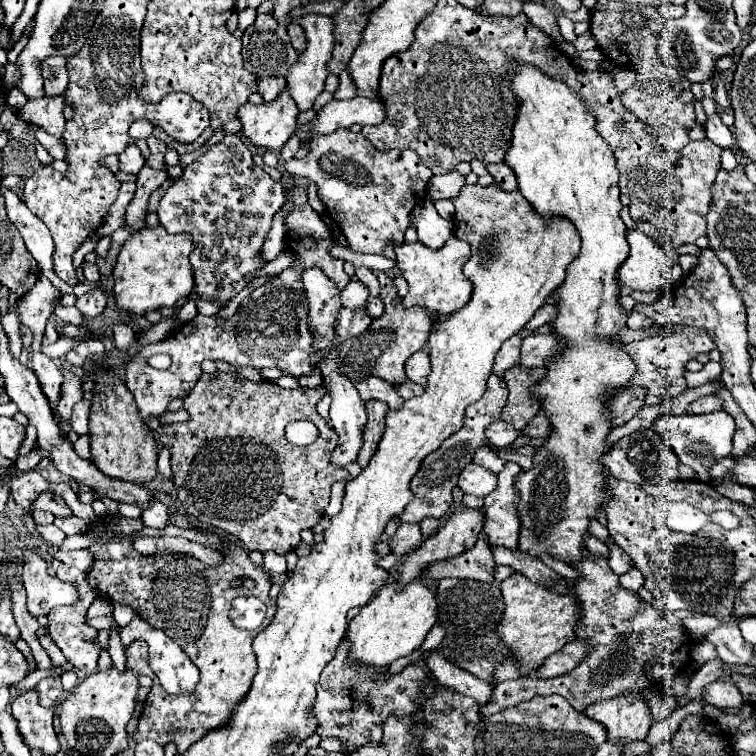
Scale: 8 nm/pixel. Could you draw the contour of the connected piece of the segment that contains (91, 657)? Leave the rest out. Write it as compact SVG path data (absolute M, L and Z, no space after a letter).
M61 566L57 570L57 576L63 580L63 582L71 582L75 584L77 592L79 592L79 600L75 604L69 604L69 606L59 606L59 608L53 608L49 612L49 634L53 638L53 642L61 648L61 652L65 654L65 658L73 664L73 668L77 668L79 672L83 674L95 674L97 672L97 658L99 658L99 652L101 652L101 646L97 642L97 630L87 626L85 624L85 614L87 614L87 608L89 604L95 600L95 592L91 590L91 586L87 584L85 580L85 574L79 572L77 568L69 568L69 566Z

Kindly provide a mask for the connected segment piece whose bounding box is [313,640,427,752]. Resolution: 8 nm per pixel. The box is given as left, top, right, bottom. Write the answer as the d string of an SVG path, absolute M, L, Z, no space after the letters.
M339 644L335 658L325 666L321 672L321 680L317 684L317 700L315 700L315 718L319 722L317 734L319 736L339 736L345 740L345 750L351 752L357 746L367 744L369 740L381 740L381 722L389 716L405 716L419 712L417 710L417 696L421 686L425 684L425 670L417 664L409 664L403 672L391 676L383 684L371 682L379 672L373 668L359 668L347 664L347 644Z

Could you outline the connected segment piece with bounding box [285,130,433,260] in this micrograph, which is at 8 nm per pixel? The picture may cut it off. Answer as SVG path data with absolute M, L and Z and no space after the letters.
M337 130L327 136L315 136L309 142L311 152L303 160L285 162L285 170L295 176L305 176L315 182L319 198L345 234L353 252L381 254L395 260L394 247L389 240L403 240L411 224L411 210L425 200L425 188L431 170L411 150L379 152L359 132Z

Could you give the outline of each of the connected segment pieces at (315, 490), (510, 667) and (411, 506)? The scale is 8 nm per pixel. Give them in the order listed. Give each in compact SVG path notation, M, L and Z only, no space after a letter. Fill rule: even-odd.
M237 372L203 374L183 400L183 408L189 412L189 420L159 426L157 430L159 442L171 448L173 482L177 498L187 508L187 514L195 516L203 524L211 524L229 532L241 540L247 550L273 550L277 554L287 554L289 550L297 548L301 542L299 532L313 528L325 514L333 482L347 476L347 470L335 468L335 464L331 464L339 436L335 436L329 422L317 412L317 404L325 394L327 390L323 386L281 388L269 380L253 382L239 376ZM293 420L313 422L319 428L319 438L305 448L289 444L285 438L285 426Z
M519 572L501 582L501 594L505 600L505 614L497 632L501 642L511 650L511 656L495 668L493 684L529 674L531 670L541 666L549 654L575 640L575 620L579 616L579 612L575 612L575 596L571 592L551 592L545 584L535 584Z
M489 376L487 380L487 392L483 394L481 400L477 400L477 404L471 404L465 412L465 424L459 432L455 432L453 436L449 436L439 450L431 452L419 472L415 474L415 478L411 480L411 490L415 494L413 502L407 504L407 508L403 510L403 514L399 516L399 520L403 522L421 522L423 518L427 516L433 516L433 518L441 518L445 516L445 512L451 508L453 504L453 498L451 498L451 492L453 488L457 486L457 476L459 472L473 460L475 452L479 448L485 448L489 444L487 436L485 436L485 430L487 430L487 424L493 424L495 420L501 418L501 412L507 404L507 384L503 380L503 376Z

